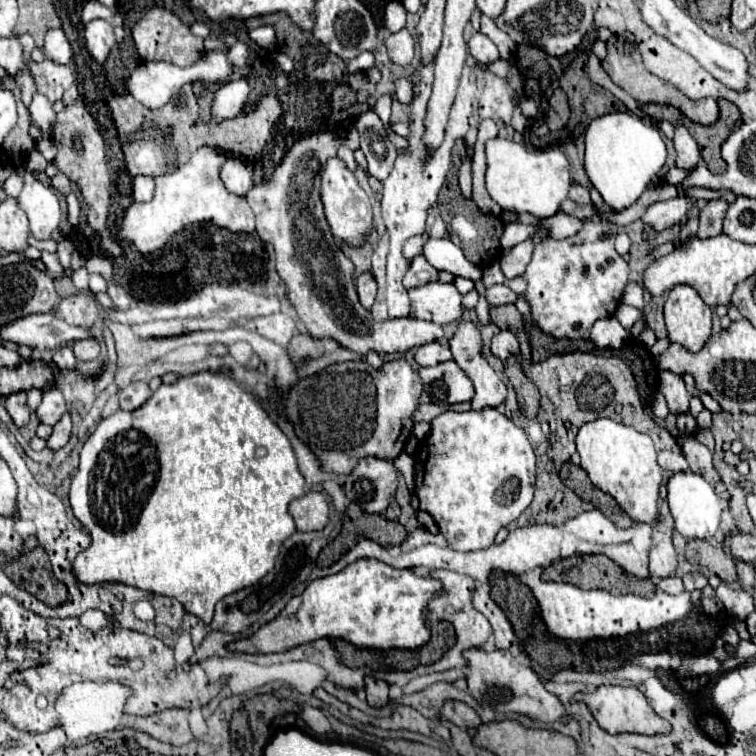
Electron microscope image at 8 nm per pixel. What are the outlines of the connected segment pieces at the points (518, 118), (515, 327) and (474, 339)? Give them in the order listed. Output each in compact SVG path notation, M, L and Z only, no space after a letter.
M516 106L513 112L513 118L511 121L511 126L515 131L523 133L526 129L526 125L528 124L528 119L521 111L520 106Z
M499 305L499 307L493 307L491 309L491 321L499 329L513 331L519 337L521 345L523 345L523 353L529 351L529 349L525 349L525 347L529 347L529 337L527 337L525 329L523 329L523 319L521 319L521 313L515 309L515 305Z
M461 321L453 337L449 339L449 347L455 363L475 385L475 397L471 399L473 409L479 411L487 405L489 407L501 405L507 397L507 389L505 383L499 379L499 375L483 357L483 337L479 327L471 321Z

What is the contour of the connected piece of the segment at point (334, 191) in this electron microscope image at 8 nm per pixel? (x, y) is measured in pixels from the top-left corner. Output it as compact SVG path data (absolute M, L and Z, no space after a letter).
M329 157L325 161L323 173L321 173L321 203L323 203L325 219L331 227L331 233L347 245L353 245L353 247L363 245L371 229L371 201L367 193L359 187L353 171L349 171L339 157Z

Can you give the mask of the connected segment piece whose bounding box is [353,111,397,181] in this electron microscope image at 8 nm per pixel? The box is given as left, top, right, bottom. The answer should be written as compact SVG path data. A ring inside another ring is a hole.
M367 111L353 119L353 125L361 135L361 149L367 157L367 173L379 181L385 181L393 169L397 149L389 141L381 119L373 111Z

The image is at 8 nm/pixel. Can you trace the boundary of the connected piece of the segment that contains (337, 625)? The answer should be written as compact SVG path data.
M359 559L335 575L311 581L271 623L255 635L231 643L229 651L279 653L321 637L345 639L355 647L419 649L431 637L425 627L427 605L441 591L439 579L417 575L413 569L397 569L377 559Z

